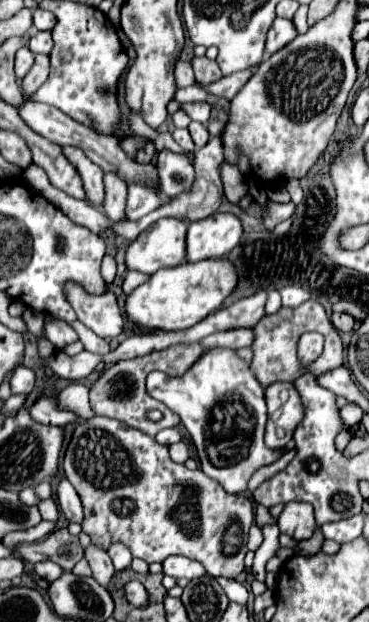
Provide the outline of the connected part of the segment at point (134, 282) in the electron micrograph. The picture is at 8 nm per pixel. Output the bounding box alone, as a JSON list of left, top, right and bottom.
[123,271,149,295]

